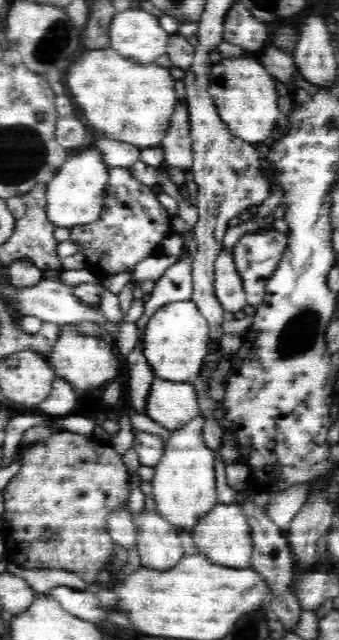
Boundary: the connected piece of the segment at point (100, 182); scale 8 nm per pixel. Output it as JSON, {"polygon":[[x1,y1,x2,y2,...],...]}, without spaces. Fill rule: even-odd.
{"polygon":[[86,149,78,155,69,155,54,177,47,183,46,213,54,226,72,229,92,223,100,217,104,209,104,191,108,185,108,167,102,152]]}

